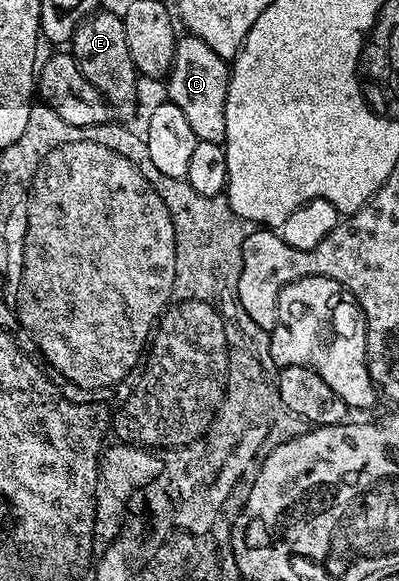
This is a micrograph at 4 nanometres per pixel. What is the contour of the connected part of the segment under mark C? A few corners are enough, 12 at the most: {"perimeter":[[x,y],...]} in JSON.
{"perimeter":[[183,35],[166,96],[204,141],[227,128],[229,65]]}

